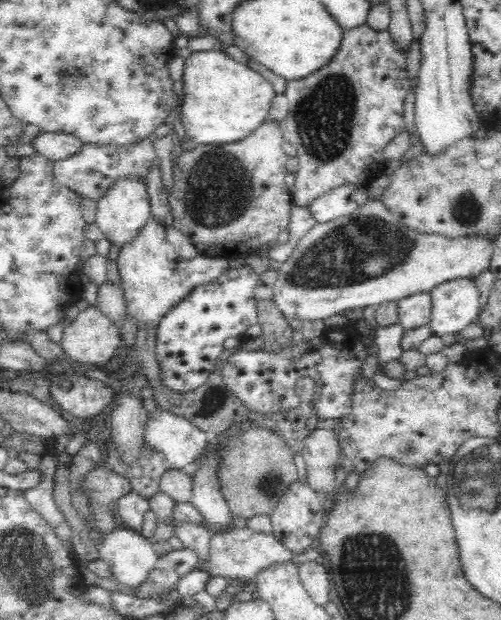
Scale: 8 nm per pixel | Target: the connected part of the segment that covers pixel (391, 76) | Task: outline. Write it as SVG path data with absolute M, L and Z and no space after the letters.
M367 24L345 30L342 47L332 62L306 79L287 83L285 96L289 103L288 115L279 121L280 132L299 160L292 189L293 200L300 207L308 207L316 199L332 193L342 186L360 187L372 179L384 177L385 148L404 127L404 97L411 89L406 67L407 59L402 59L395 51L394 41L388 30L376 31Z

